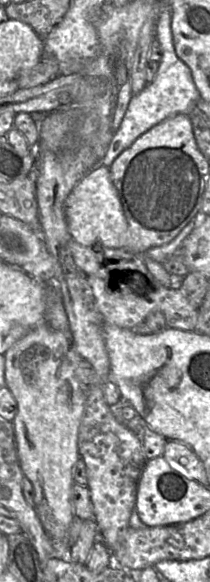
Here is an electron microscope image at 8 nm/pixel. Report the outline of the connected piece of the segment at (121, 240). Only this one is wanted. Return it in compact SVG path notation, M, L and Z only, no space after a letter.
M97 165L76 184L66 200L65 216L70 235L79 244L108 248L126 248L129 245L127 220L108 166Z

